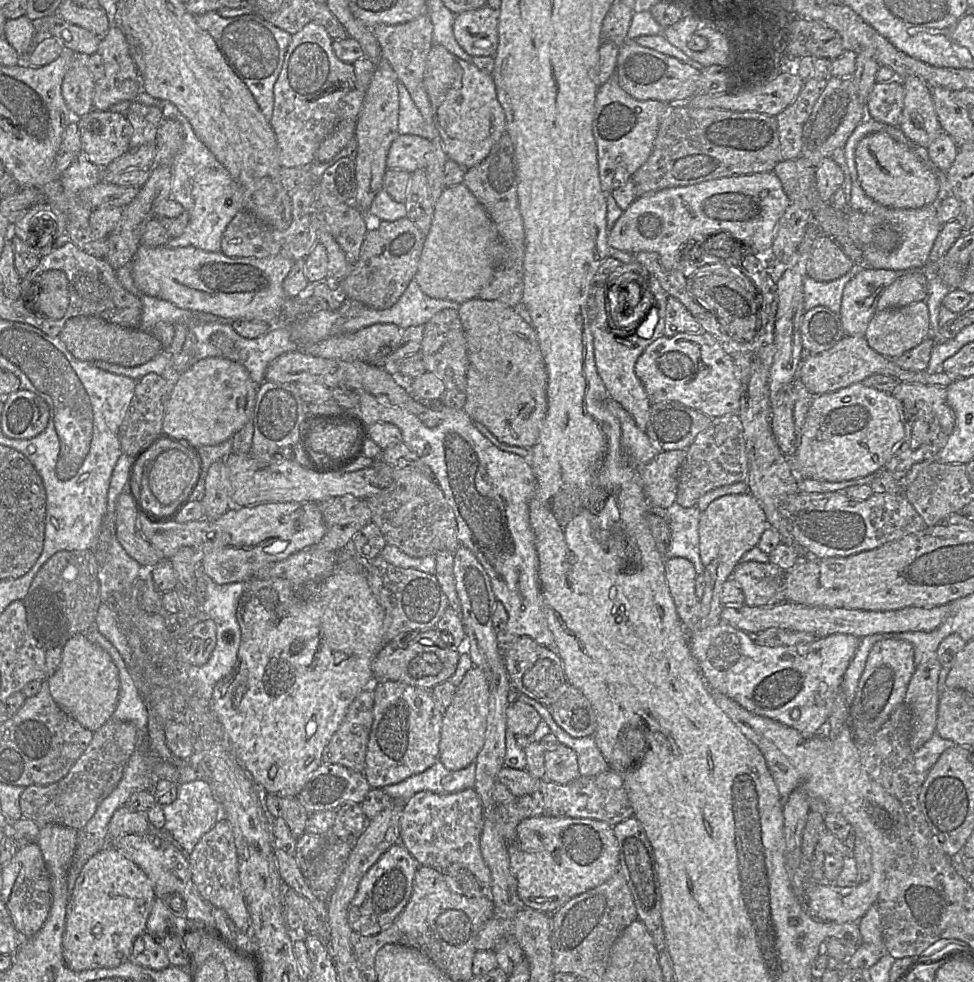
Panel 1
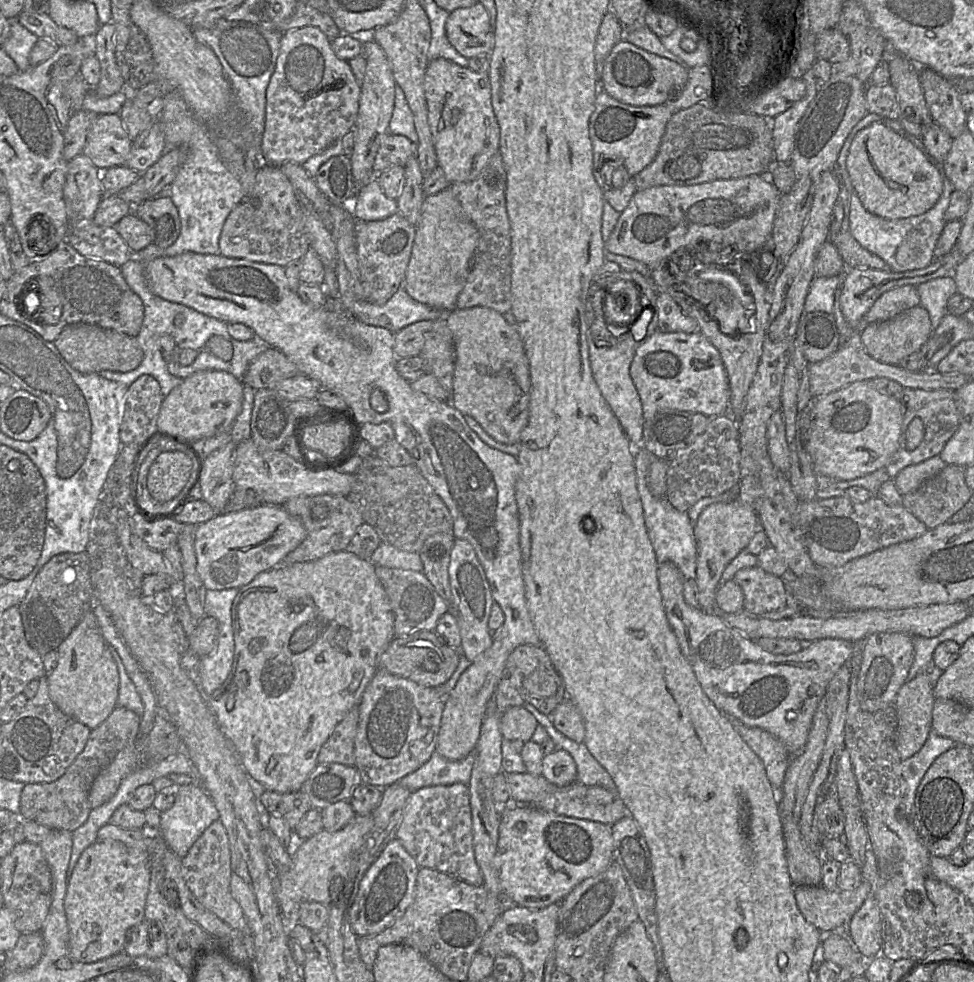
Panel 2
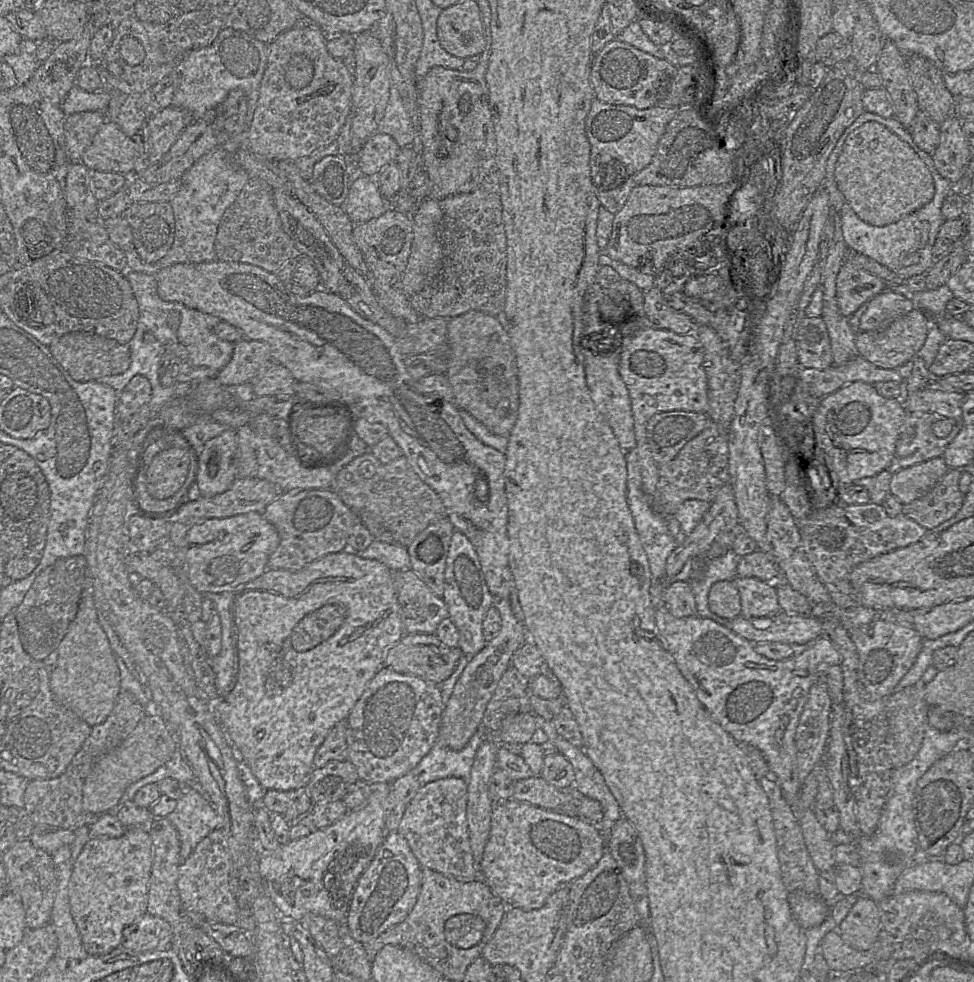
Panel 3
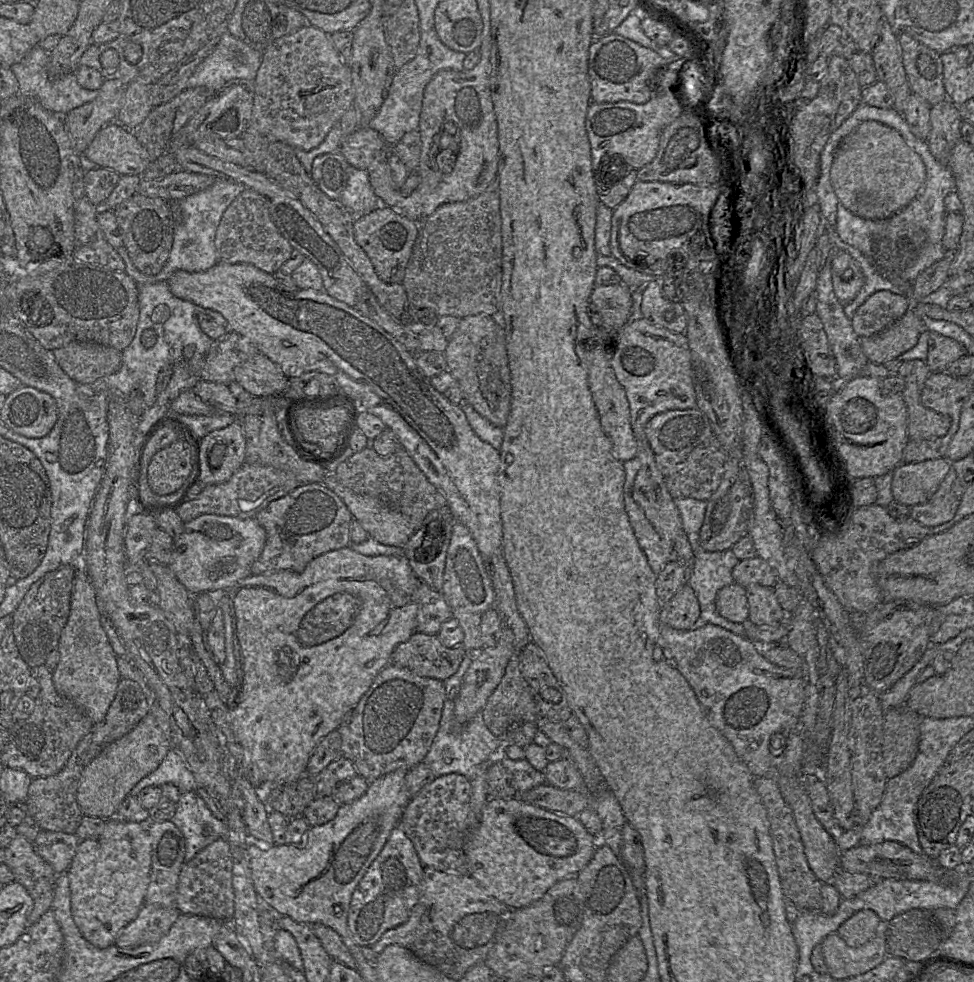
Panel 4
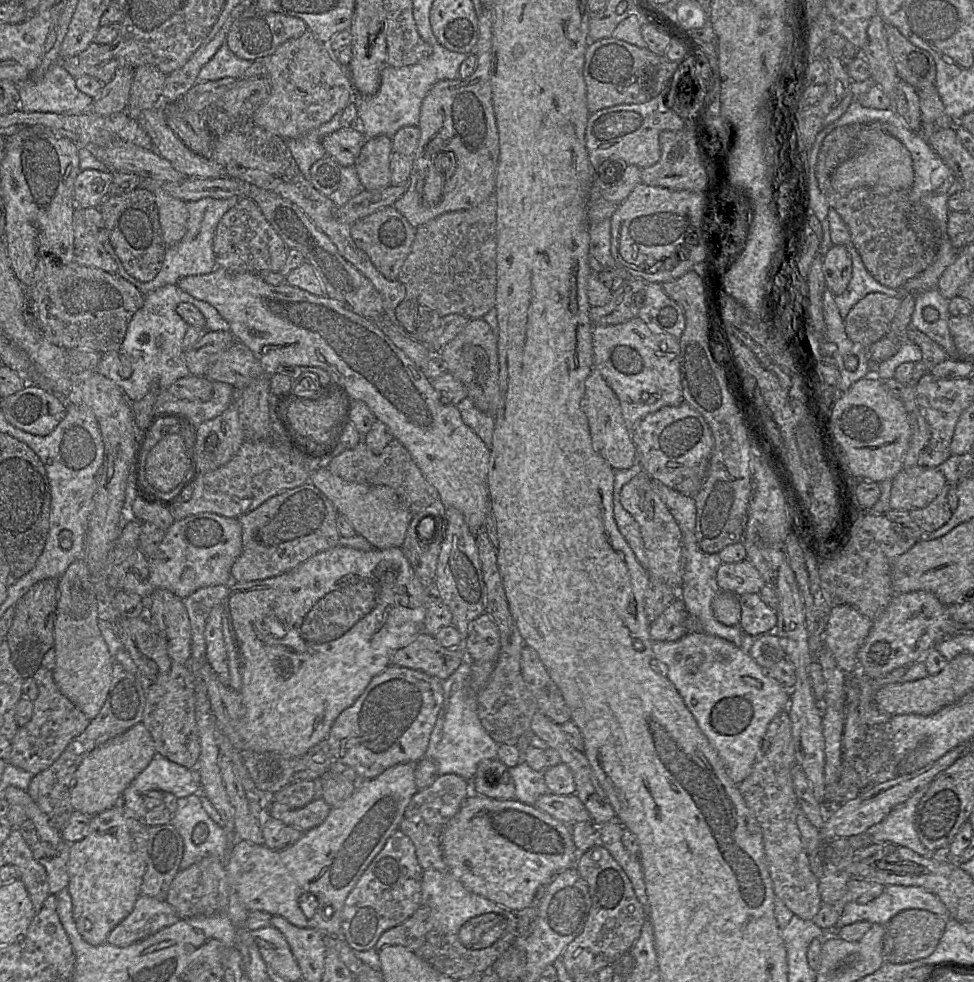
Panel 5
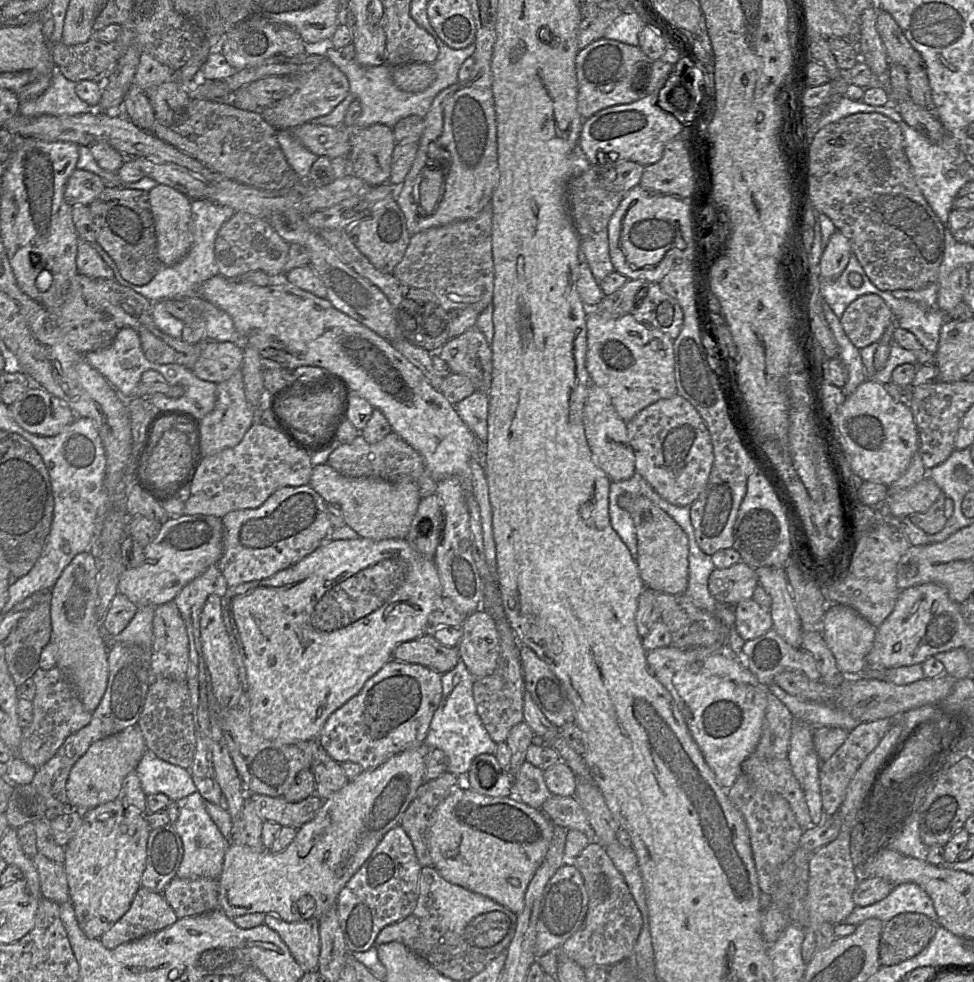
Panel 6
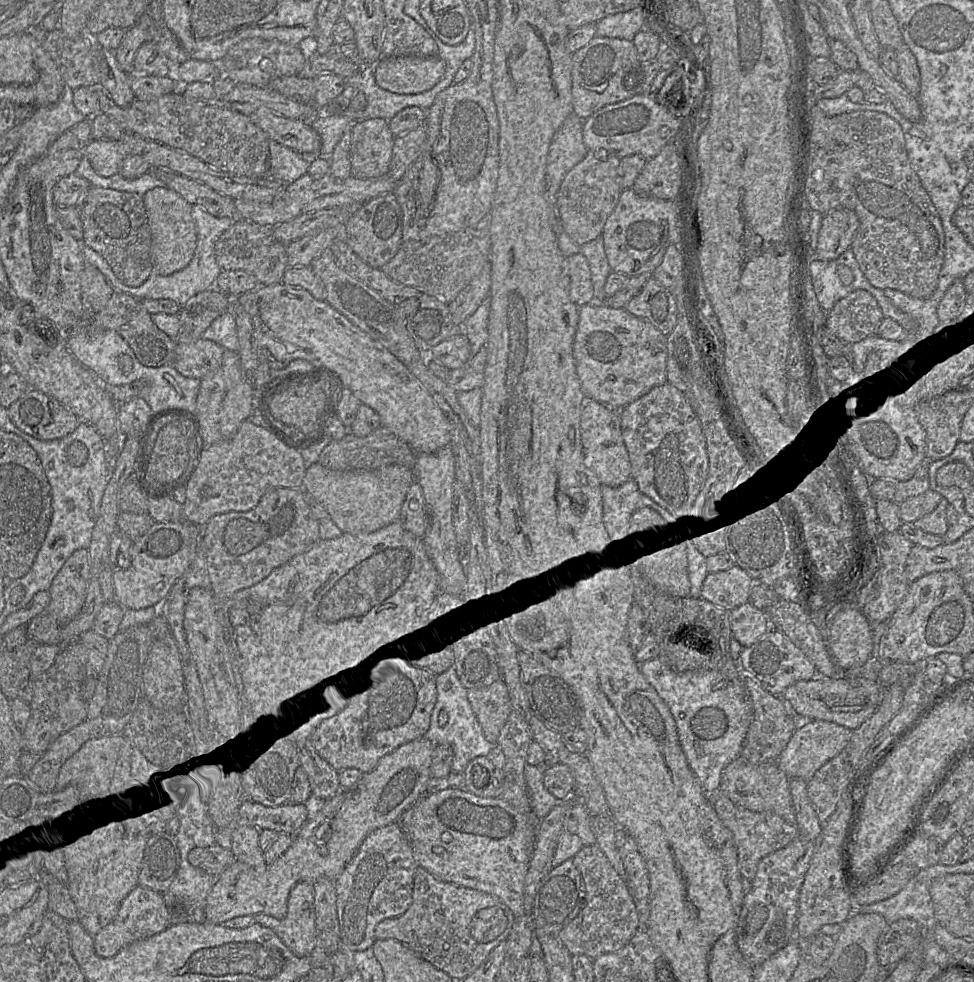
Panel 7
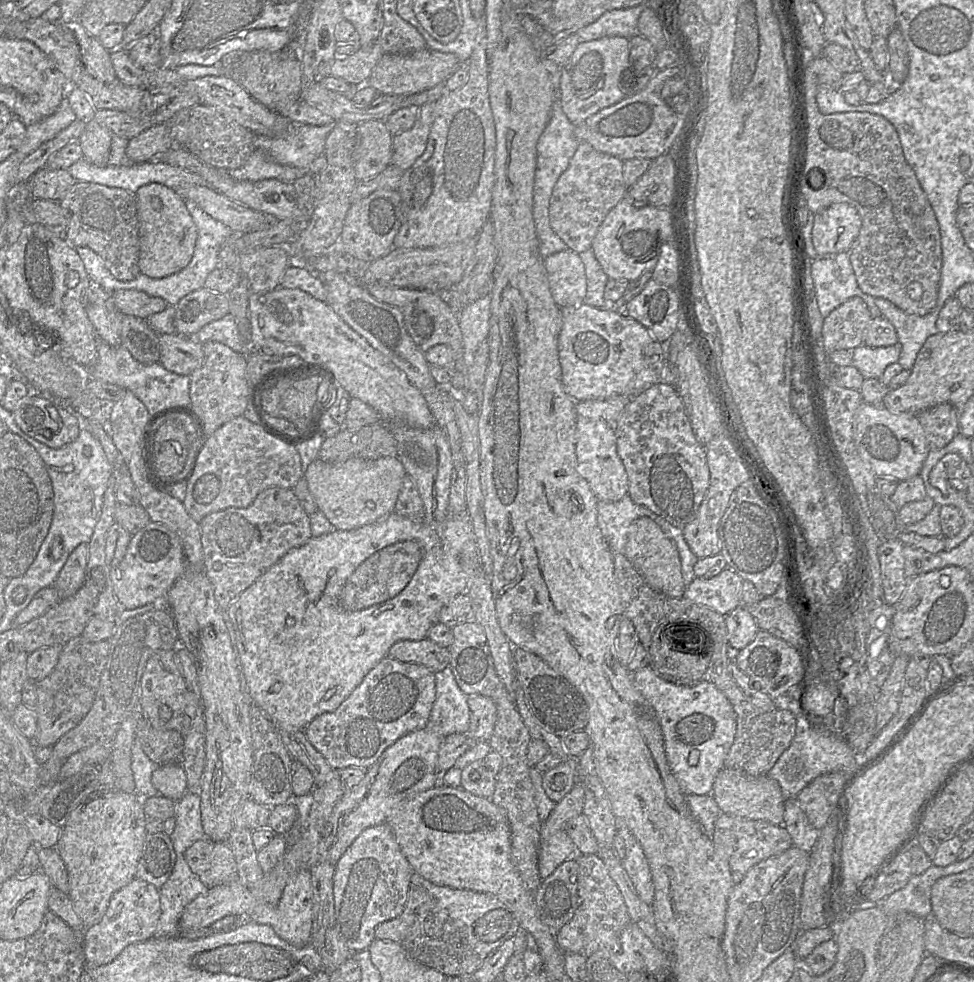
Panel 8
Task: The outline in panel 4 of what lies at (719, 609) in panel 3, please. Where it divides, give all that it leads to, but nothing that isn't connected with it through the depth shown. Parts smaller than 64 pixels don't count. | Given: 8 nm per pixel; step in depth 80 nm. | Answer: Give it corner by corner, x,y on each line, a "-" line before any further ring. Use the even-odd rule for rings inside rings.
735,582
721,588
716,594
715,608
723,618
743,625
748,619
745,588

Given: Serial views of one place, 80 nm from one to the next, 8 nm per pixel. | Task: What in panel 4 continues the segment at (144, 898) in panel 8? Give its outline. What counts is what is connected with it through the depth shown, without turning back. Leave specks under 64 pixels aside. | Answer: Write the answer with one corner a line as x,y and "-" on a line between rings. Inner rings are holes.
144,903
137,917
118,932
114,944
133,948
156,943
168,933
179,915
176,907
164,908

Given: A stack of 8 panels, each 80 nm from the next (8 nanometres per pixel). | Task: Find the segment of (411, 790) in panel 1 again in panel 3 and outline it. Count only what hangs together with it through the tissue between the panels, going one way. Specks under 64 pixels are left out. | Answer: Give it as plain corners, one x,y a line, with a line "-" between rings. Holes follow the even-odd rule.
480,725
468,743
458,751
441,746
437,737
431,750
410,772
417,777
421,786
448,777
467,781
478,747
483,740
492,735
496,734
491,734
483,725

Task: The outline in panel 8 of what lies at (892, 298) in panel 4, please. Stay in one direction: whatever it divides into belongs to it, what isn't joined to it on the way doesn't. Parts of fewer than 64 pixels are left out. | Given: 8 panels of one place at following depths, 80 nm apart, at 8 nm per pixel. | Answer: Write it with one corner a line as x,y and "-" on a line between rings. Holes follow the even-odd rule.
858,296
849,298
824,318
822,341
825,352
850,350
863,345
863,333
872,320
864,300

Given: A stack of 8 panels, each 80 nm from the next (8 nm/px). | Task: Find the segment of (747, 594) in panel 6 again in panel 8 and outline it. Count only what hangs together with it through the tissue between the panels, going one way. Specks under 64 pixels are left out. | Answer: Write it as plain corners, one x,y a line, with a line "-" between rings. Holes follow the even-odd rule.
727,567
712,578
695,577
691,584
686,586
683,597
726,616
742,605
743,581

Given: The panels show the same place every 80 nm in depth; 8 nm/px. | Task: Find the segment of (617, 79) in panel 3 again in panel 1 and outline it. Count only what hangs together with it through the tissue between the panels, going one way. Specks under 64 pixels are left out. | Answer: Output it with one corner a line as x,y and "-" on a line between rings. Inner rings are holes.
627,40
619,48
615,74
621,88
633,98
669,103
691,98
696,93
701,72
674,57

